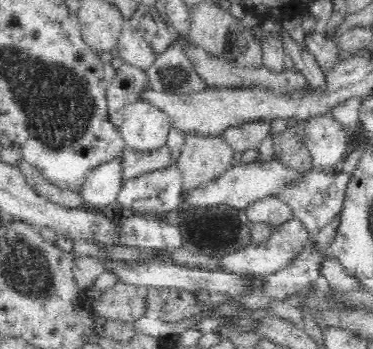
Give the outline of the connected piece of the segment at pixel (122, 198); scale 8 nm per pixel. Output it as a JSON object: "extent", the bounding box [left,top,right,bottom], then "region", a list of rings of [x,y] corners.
{"extent":[116,165,181,214],"region":[[[175,165],[123,181],[116,197],[126,214],[180,211],[181,172]]]}

